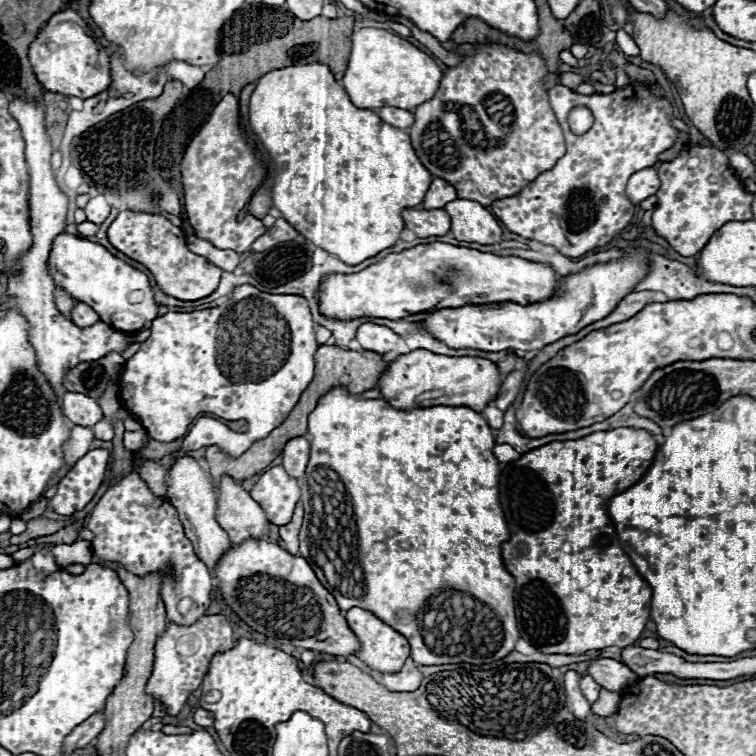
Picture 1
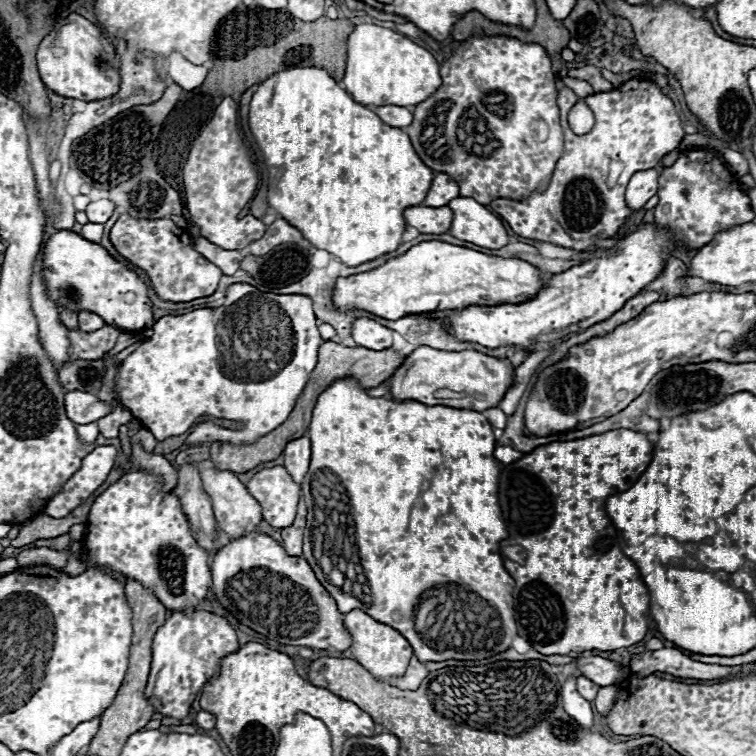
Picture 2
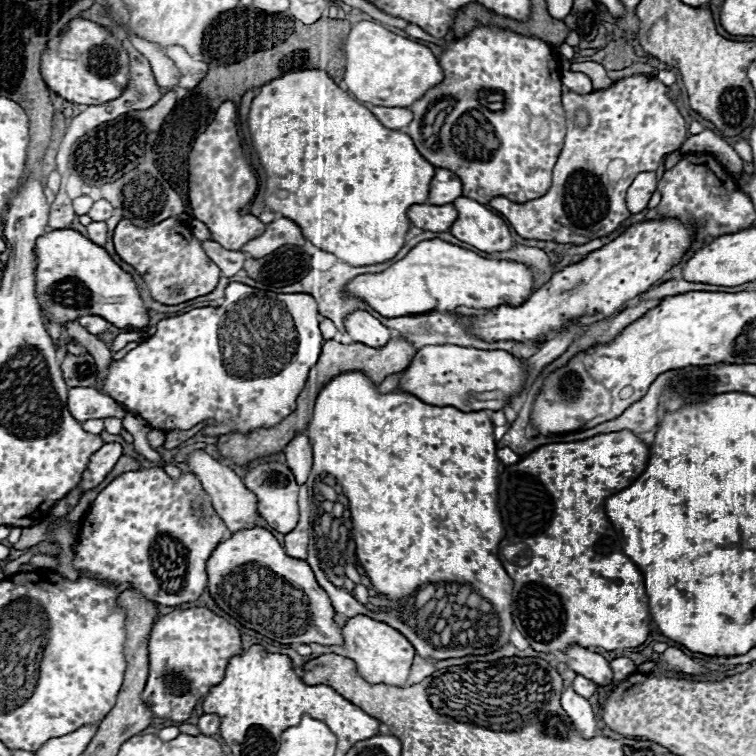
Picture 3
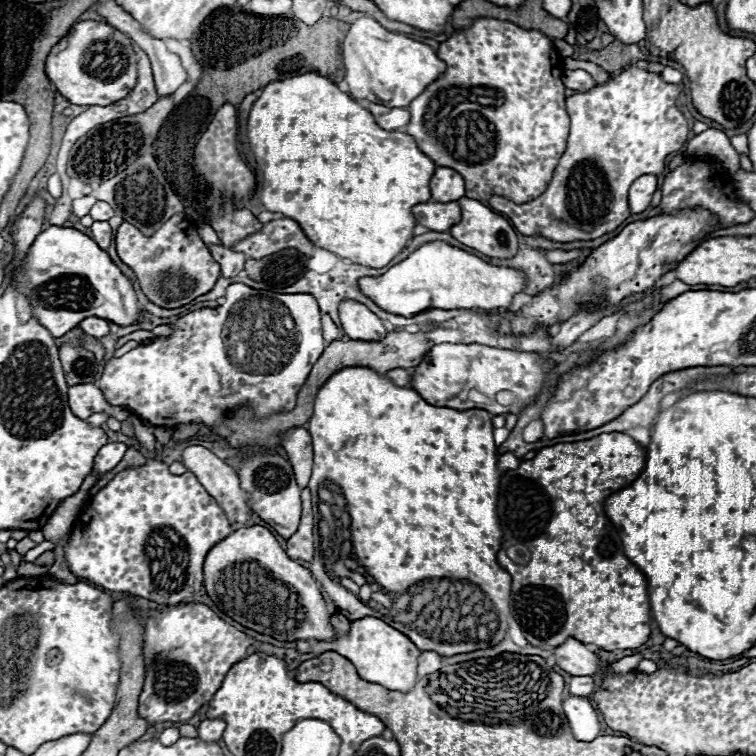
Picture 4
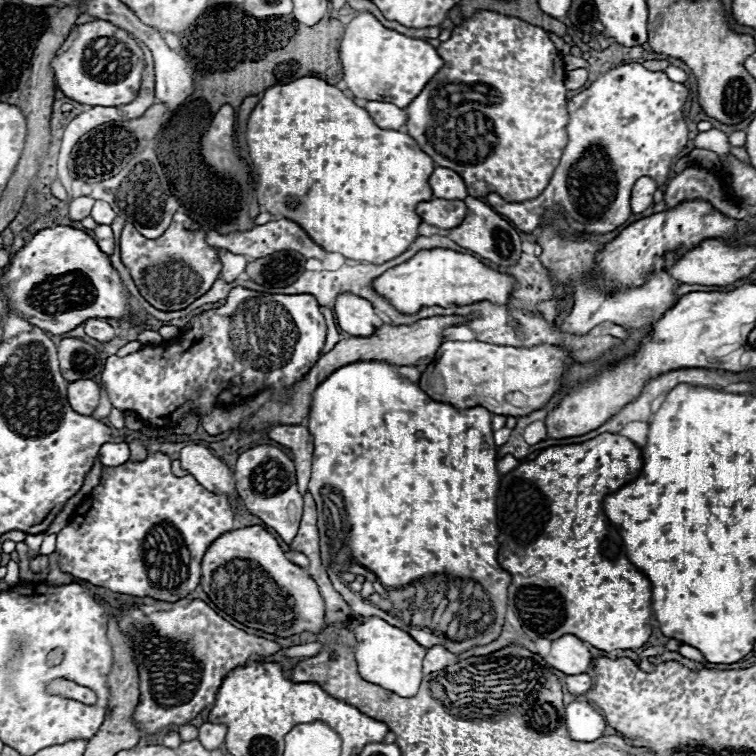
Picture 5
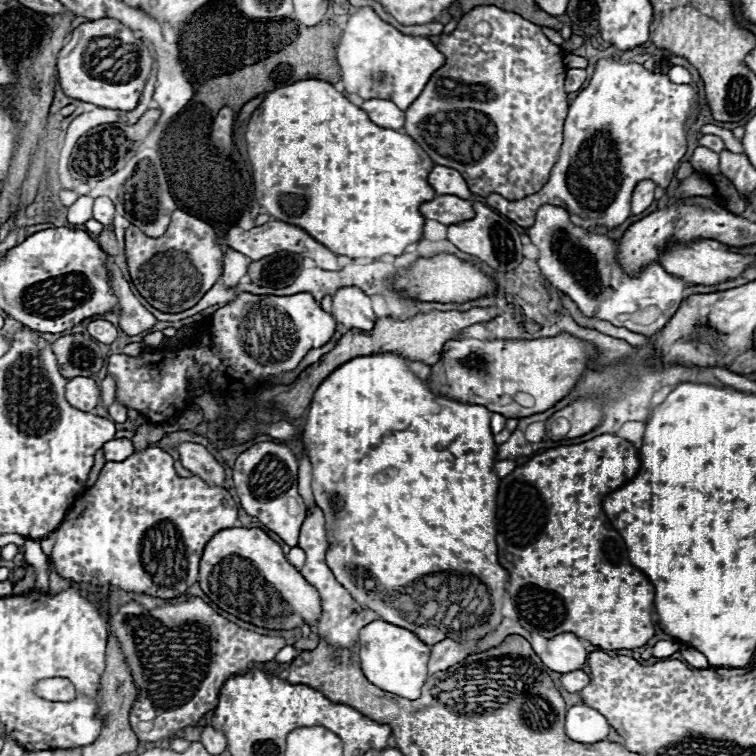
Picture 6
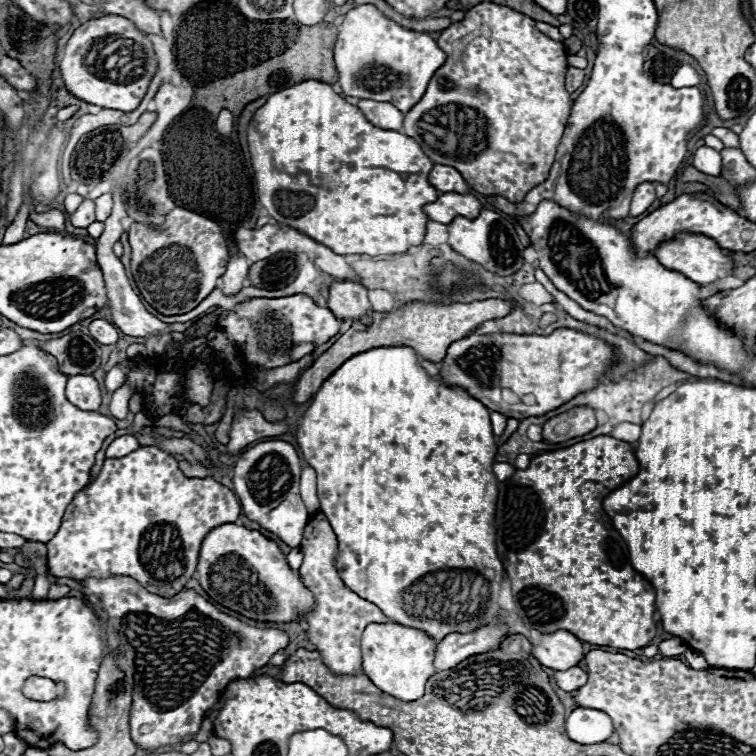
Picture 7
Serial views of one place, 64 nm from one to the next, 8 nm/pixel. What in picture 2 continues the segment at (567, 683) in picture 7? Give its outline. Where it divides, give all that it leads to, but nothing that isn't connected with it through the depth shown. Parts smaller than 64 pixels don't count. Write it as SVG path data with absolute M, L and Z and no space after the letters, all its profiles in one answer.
M580 676L580 678L576 678L576 686L578 686L578 692L586 698L586 700L594 700L596 698L596 692L598 692L598 684L592 684L588 678L584 678L584 676Z

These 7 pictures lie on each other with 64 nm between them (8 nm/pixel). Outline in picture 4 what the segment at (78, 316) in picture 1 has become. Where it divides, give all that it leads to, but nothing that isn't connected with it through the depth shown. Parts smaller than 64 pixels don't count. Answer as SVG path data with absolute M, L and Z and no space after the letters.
M84 318L80 322L80 328L88 334L88 336L94 336L98 340L102 340L104 336L110 334L110 326L108 326L108 320L102 320L102 318Z

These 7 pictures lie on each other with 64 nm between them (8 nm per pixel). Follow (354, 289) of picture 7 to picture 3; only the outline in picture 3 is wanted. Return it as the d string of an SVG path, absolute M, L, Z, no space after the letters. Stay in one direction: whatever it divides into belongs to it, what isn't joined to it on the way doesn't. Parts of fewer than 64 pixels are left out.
M366 310L350 312L344 320L344 326L346 326L346 332L352 336L354 342L368 344L372 348L384 346L390 340L390 330L384 324L380 324Z

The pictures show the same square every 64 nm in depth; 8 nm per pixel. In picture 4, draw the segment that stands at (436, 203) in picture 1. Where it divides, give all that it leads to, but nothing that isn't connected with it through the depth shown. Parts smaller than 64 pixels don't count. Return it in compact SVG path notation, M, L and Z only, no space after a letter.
M440 166L436 168L430 180L430 190L434 202L454 202L466 196L462 176L450 168L440 168Z

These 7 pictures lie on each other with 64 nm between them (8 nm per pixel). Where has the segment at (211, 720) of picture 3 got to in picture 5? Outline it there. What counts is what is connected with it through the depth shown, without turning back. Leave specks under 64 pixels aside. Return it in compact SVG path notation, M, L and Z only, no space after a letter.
M206 722L206 724L200 726L198 740L202 742L204 748L218 750L224 744L224 738L226 738L226 726L224 724L210 724L210 722Z

